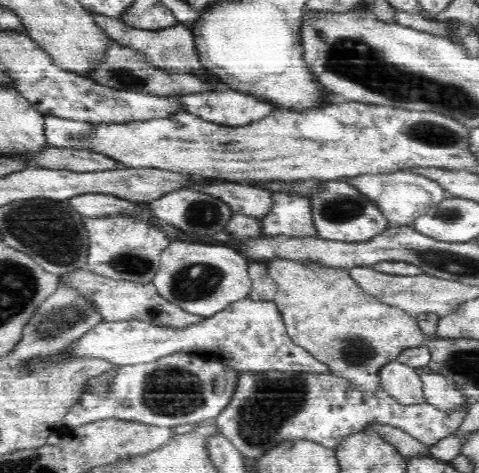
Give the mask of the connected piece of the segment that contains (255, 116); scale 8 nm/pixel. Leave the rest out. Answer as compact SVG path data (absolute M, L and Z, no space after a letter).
M221 88L207 93L192 93L189 95L172 95L186 105L187 113L202 118L202 120L221 125L242 126L262 120L274 109L272 105L246 93L238 93L234 89Z

